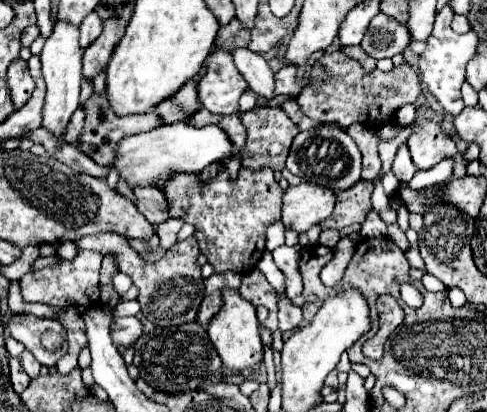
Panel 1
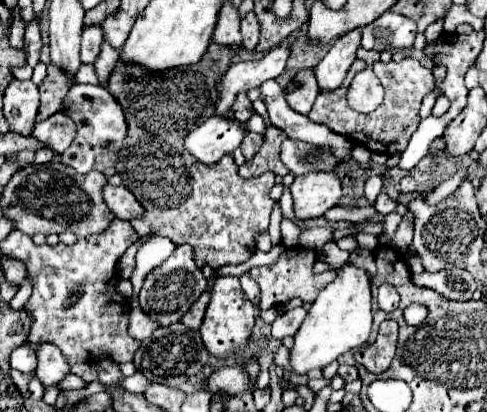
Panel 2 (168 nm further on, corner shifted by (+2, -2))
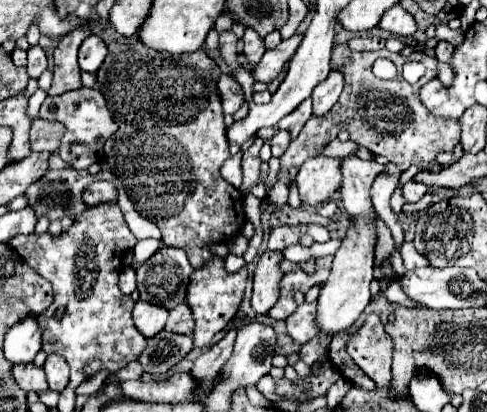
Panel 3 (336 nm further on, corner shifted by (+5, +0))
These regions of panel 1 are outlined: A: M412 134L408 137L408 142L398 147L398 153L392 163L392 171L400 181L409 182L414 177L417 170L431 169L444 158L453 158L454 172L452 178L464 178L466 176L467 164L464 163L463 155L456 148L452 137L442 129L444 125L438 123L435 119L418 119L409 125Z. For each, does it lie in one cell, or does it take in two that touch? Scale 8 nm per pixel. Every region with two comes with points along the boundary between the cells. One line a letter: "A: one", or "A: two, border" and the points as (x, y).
A: two, border (405, 144), (413, 165), (417, 169)

